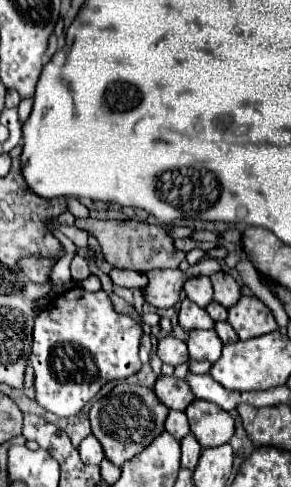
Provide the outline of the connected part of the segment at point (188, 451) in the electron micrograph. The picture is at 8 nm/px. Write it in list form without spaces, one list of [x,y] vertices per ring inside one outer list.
[[[192,434],[184,436],[180,440],[182,444],[182,468],[188,468],[188,470],[194,470],[196,464],[198,464],[198,458],[200,458],[200,444],[196,442],[196,438]]]

